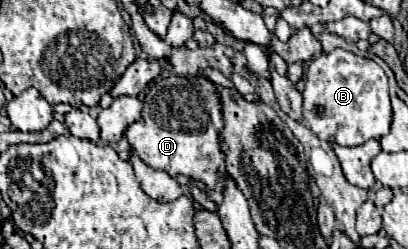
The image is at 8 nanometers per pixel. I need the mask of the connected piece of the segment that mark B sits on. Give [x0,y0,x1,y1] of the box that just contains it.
[303,48,392,146]

